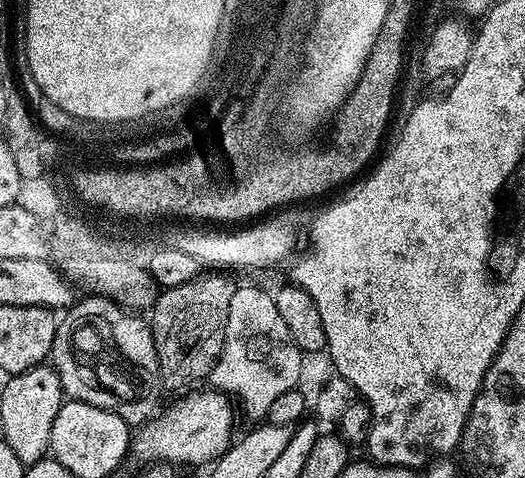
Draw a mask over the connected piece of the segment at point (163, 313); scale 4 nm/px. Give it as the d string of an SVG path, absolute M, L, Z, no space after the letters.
M210 272L206 278L197 276L189 282L161 289L156 297L156 305L150 311L150 325L160 365L160 384L165 391L183 391L203 383L200 381L211 375L224 351L230 300L234 300L237 283L216 274L219 273Z

